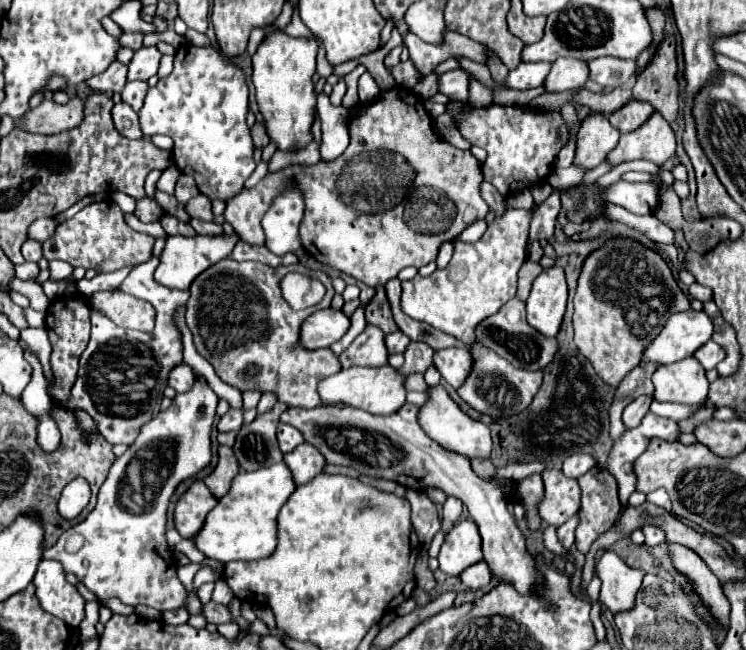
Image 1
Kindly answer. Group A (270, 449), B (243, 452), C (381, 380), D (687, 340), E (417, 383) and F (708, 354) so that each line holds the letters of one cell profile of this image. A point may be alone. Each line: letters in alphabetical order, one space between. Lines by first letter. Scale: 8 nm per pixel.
A B
C
D
E
F

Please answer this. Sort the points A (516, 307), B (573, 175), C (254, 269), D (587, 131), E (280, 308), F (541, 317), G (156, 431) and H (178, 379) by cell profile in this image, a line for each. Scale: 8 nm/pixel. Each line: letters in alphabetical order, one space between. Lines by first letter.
A
B
C E
D
F
G
H

